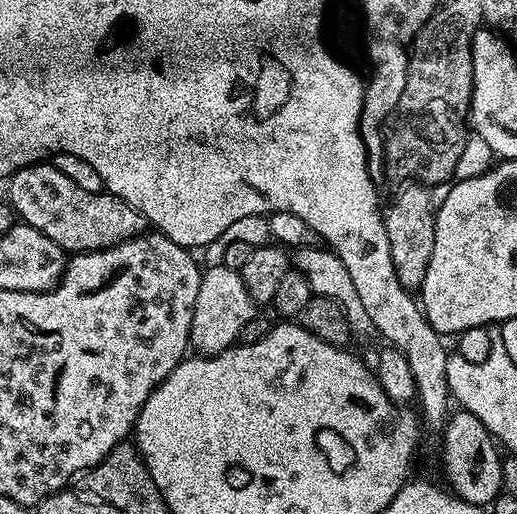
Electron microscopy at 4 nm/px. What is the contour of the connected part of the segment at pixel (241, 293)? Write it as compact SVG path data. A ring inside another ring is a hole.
M223 264L206 268L199 279L188 344L202 356L219 354L239 338L241 327L257 315L257 306L244 285L242 274Z

